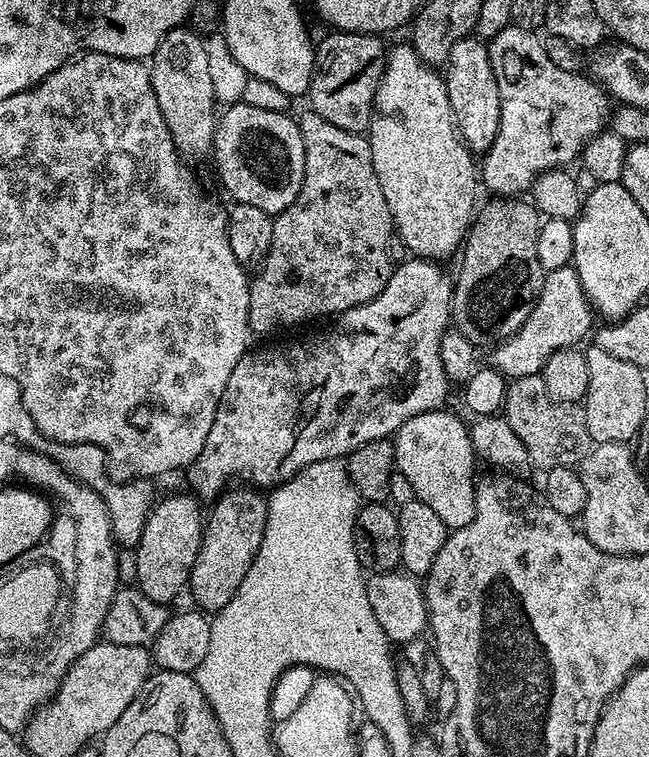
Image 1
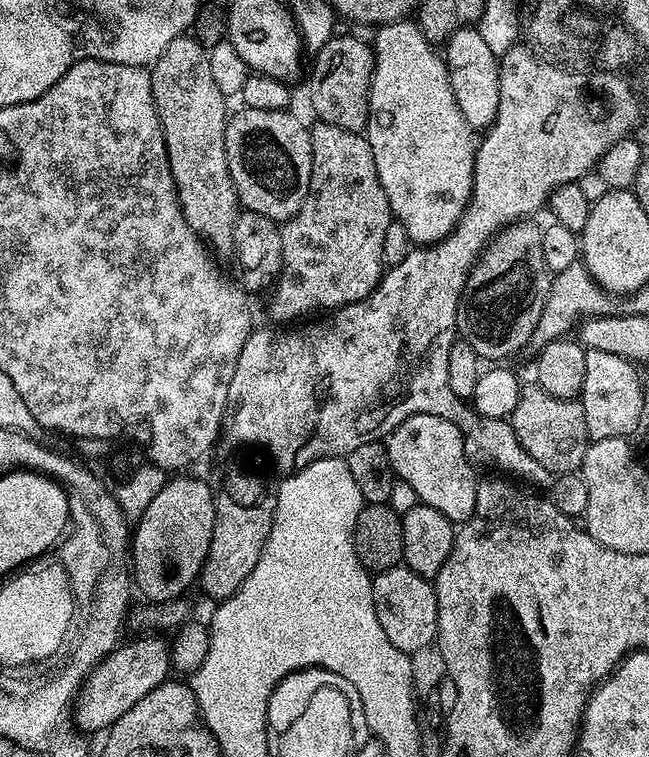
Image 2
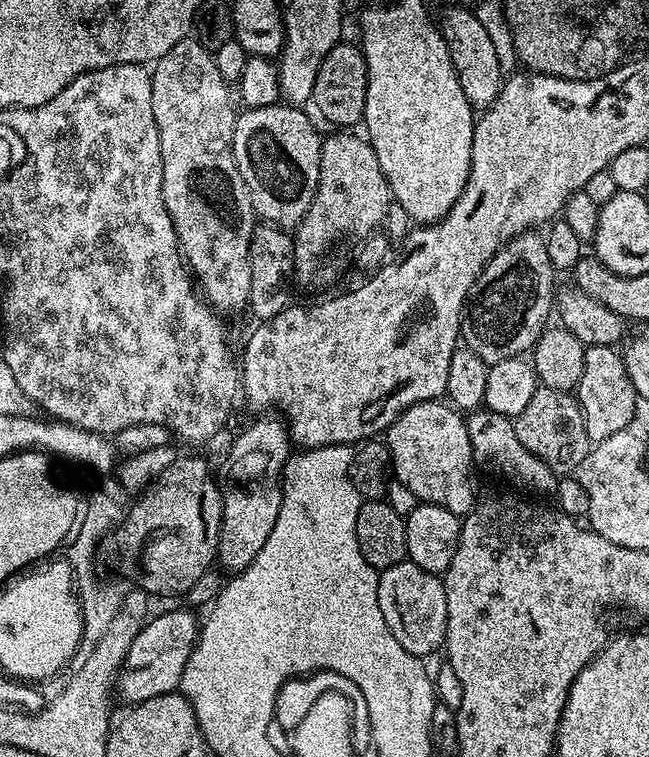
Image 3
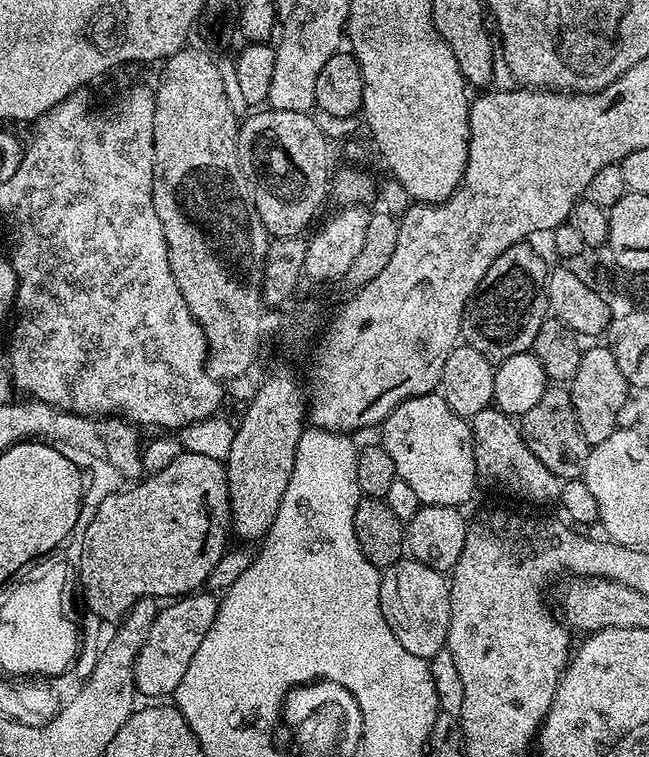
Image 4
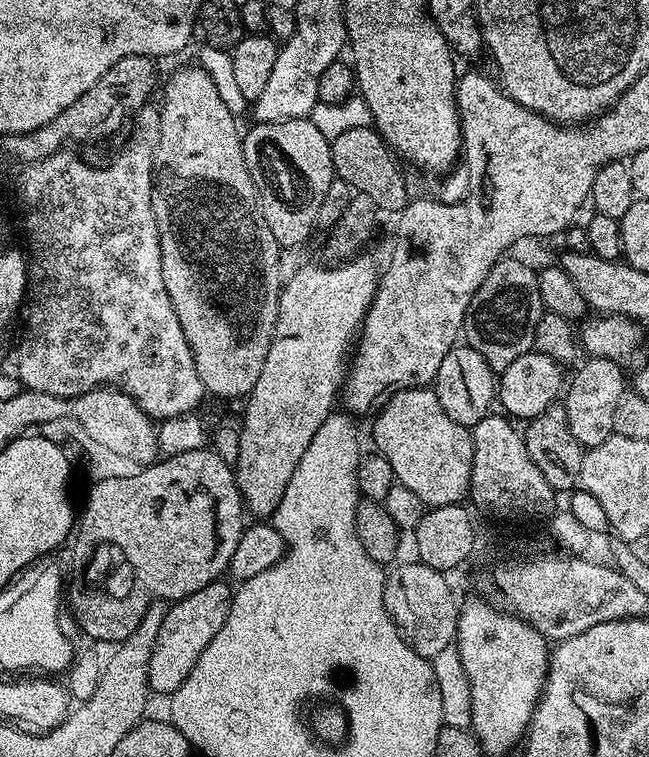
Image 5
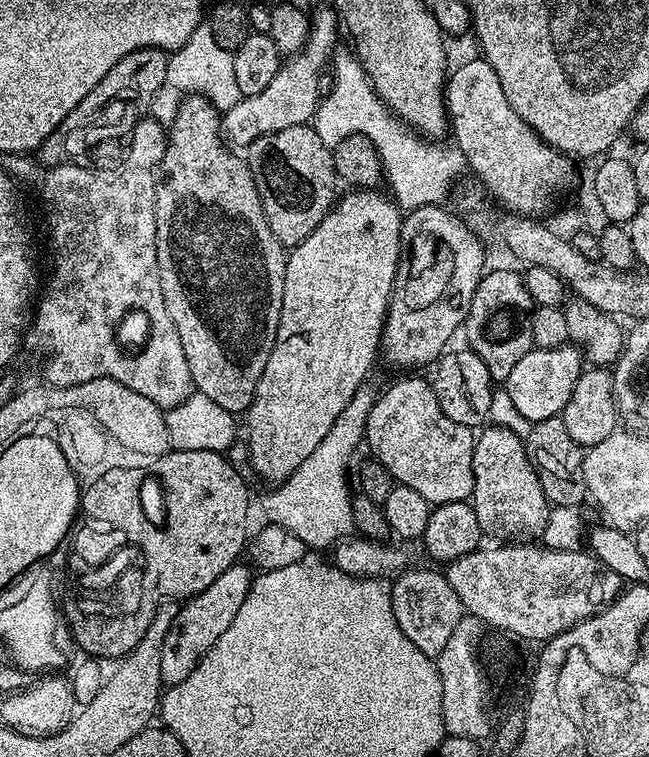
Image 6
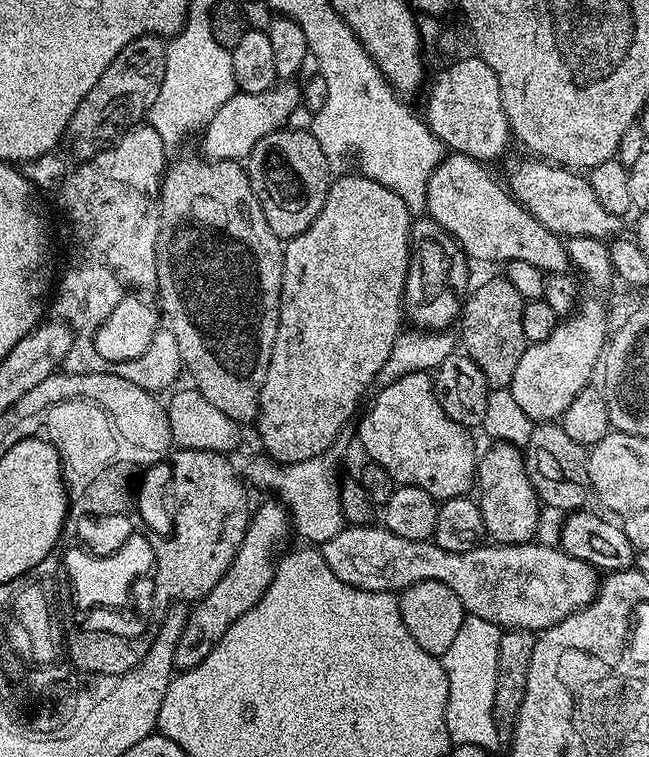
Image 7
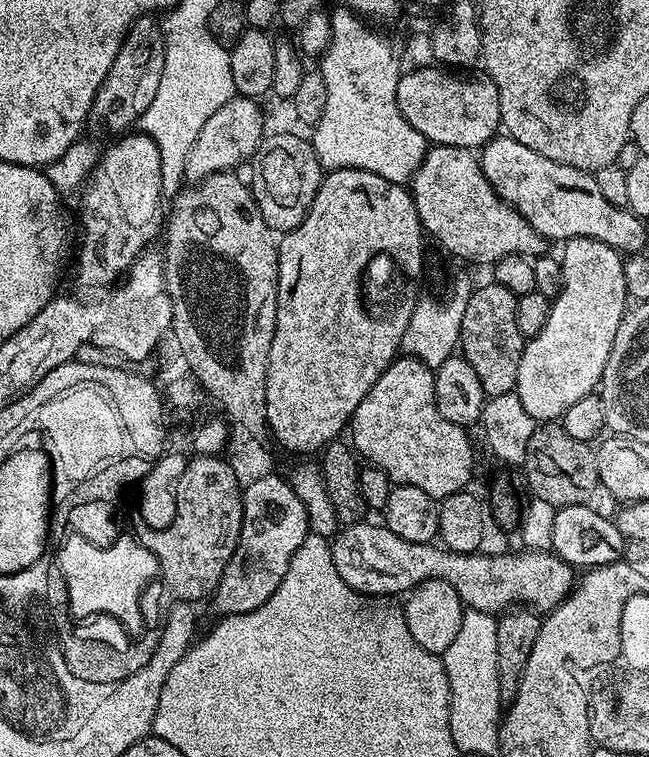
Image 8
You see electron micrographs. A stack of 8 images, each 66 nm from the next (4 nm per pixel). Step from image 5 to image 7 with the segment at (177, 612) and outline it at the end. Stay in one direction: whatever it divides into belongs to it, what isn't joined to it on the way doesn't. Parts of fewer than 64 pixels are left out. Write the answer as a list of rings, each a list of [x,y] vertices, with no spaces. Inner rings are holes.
[[[279,499],[264,500],[260,505],[251,509],[248,518],[248,529],[244,535],[242,546],[230,562],[226,574],[218,578],[218,586],[210,590],[200,600],[191,605],[188,621],[182,630],[182,638],[178,638],[176,649],[174,650],[174,662],[177,669],[193,668],[210,654],[212,647],[220,641],[222,634],[246,614],[262,598],[270,586],[270,582],[276,573],[278,555],[276,556],[276,547],[284,540],[288,528],[290,532],[290,513]]]

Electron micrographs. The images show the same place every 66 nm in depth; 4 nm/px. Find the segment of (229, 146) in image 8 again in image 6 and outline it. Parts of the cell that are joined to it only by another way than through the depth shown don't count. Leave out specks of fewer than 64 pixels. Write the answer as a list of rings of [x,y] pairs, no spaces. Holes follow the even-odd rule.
[[[335,7],[320,8],[310,16],[308,40],[304,43],[304,51],[289,56],[281,63],[278,74],[274,74],[270,86],[262,90],[262,94],[246,96],[239,100],[222,116],[222,135],[229,145],[247,146],[267,132],[286,130],[290,126],[308,124],[314,116],[317,104],[322,99],[320,90],[320,71],[325,71],[326,58],[333,55],[338,32],[338,17]]]

